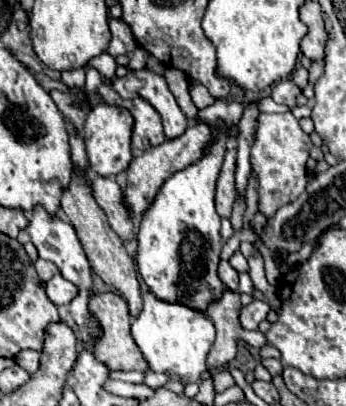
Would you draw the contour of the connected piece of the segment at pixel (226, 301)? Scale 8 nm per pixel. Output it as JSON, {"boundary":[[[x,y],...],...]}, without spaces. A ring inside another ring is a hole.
{"boundary":[[[225,290],[217,300],[213,300],[207,306],[207,314],[211,316],[215,328],[217,328],[217,338],[215,344],[207,356],[207,368],[217,368],[217,366],[227,366],[237,354],[237,340],[242,338],[252,338],[252,347],[261,348],[266,344],[264,334],[260,330],[248,331],[241,328],[239,324],[239,294],[235,290]]]}

